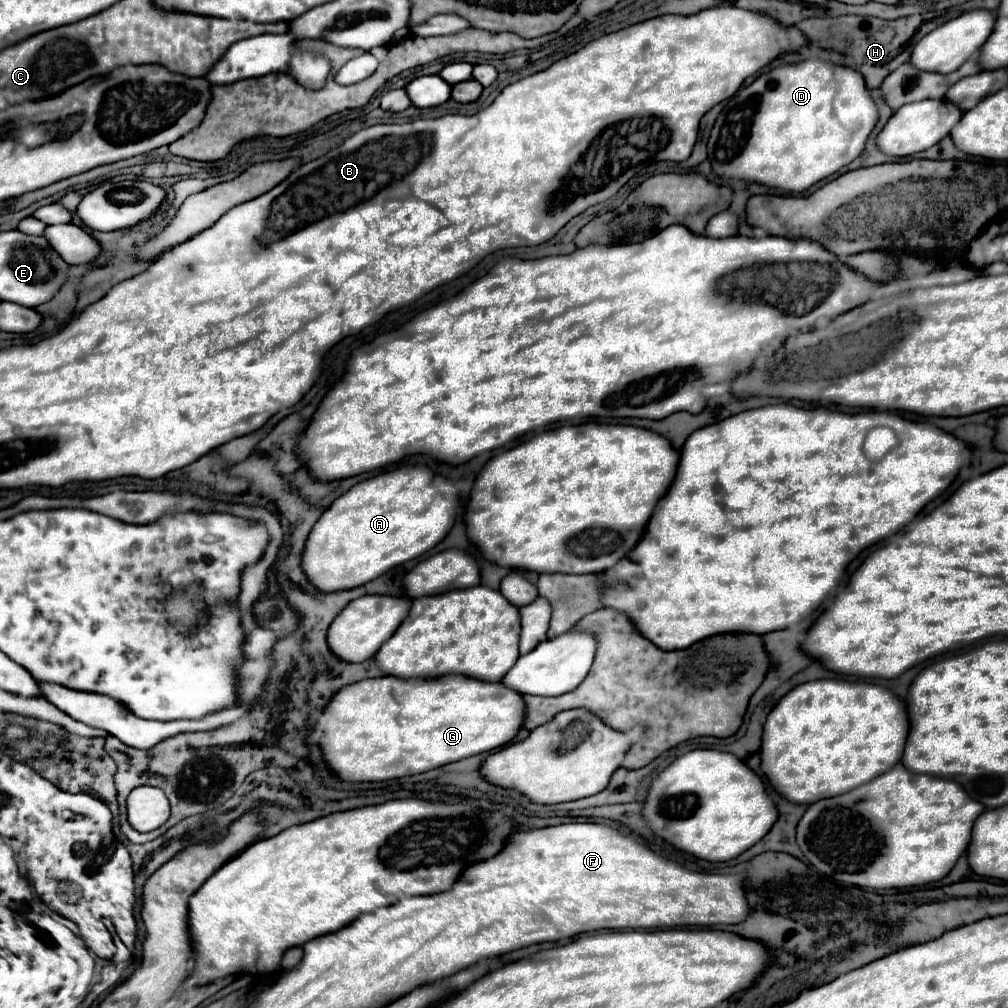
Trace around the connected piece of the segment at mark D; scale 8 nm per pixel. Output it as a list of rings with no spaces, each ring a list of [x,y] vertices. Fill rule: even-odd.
[[[803,60],[765,72],[753,84],[741,88],[719,114],[707,142],[707,154],[713,174],[719,178],[757,182],[785,192],[805,192],[855,160],[863,152],[875,122],[877,106],[859,72],[827,60]]]

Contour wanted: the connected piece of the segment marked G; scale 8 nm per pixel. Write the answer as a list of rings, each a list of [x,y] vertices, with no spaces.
[[[381,676],[335,692],[307,742],[319,746],[323,762],[341,780],[383,782],[495,750],[515,738],[521,722],[521,694],[503,688],[501,682],[479,682],[467,676],[437,680]]]

